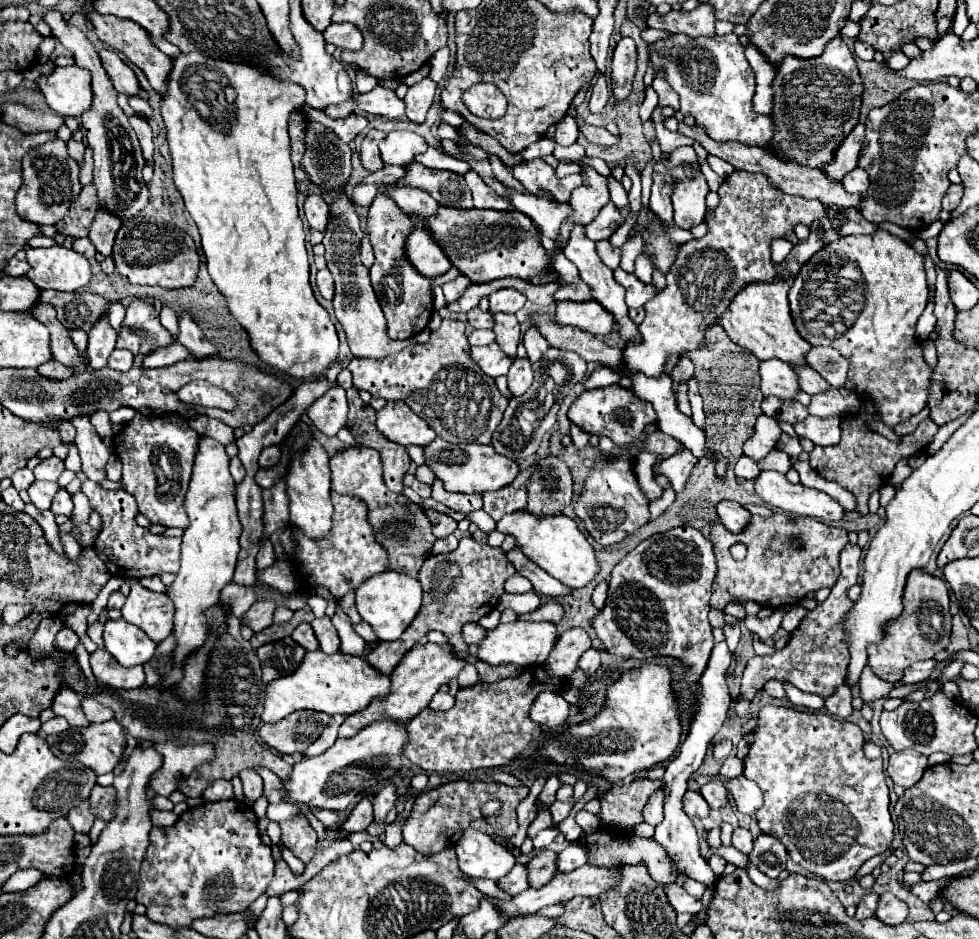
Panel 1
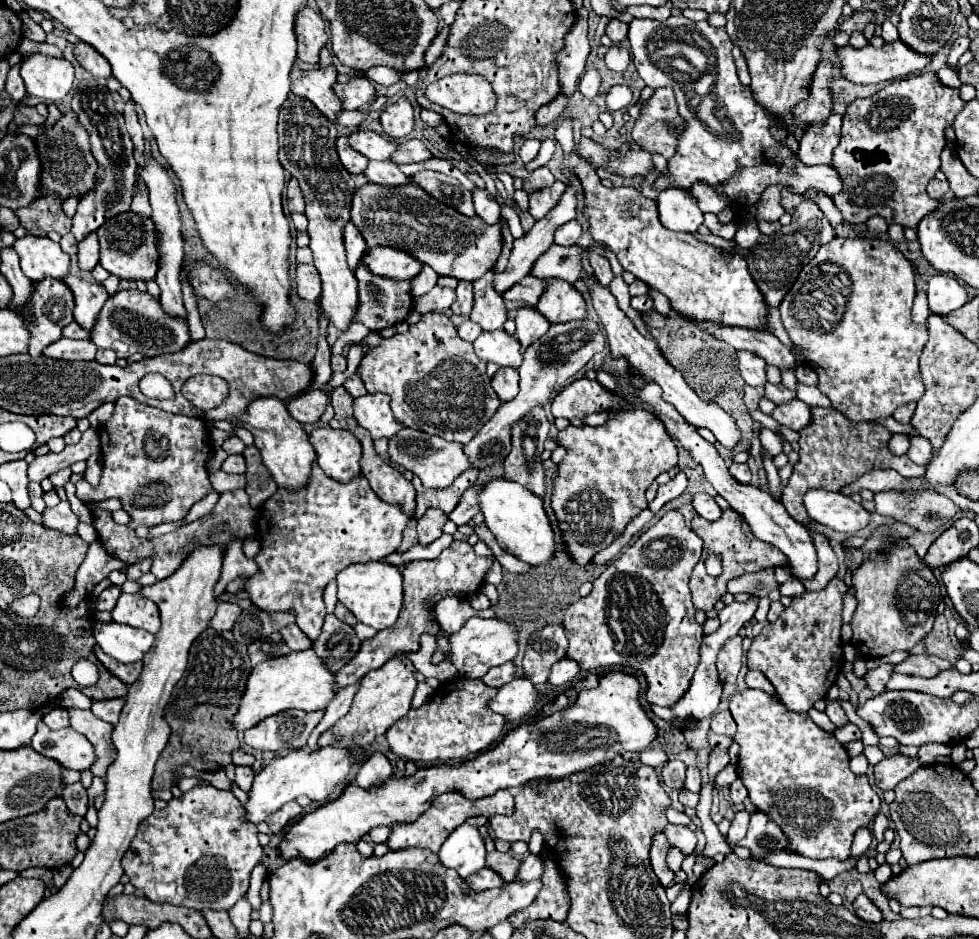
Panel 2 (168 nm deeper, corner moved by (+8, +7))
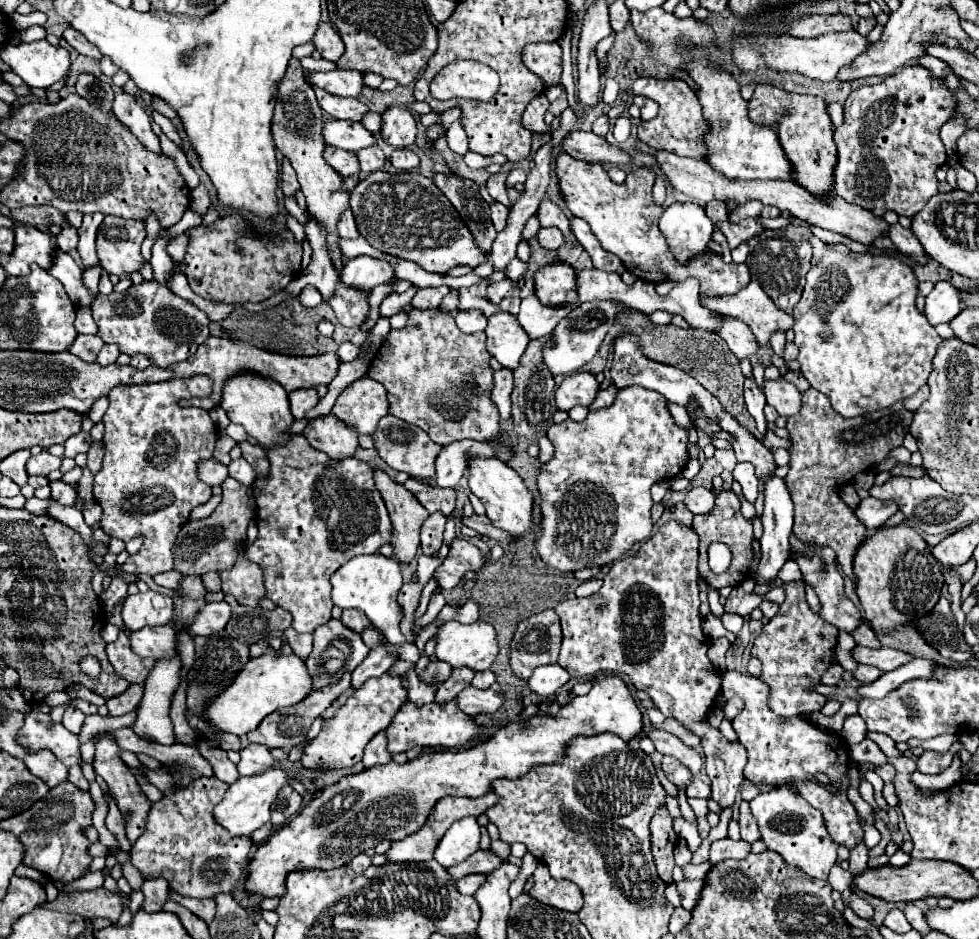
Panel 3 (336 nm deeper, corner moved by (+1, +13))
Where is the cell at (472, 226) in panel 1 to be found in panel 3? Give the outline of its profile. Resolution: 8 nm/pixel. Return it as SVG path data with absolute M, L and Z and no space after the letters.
M372 172L358 182L354 192L350 192L350 200L360 234L370 246L390 256L412 260L436 274L446 274L456 266L476 268L488 260L488 254L478 248L450 200L430 178L418 172Z

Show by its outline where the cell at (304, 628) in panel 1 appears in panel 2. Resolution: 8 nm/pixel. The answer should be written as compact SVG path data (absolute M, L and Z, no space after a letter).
M291 624L291 626L287 626L287 628L283 628L281 630L281 638L283 638L283 642L291 648L291 650L307 650L307 648L311 648L311 640L299 630L299 626L295 626L295 624Z

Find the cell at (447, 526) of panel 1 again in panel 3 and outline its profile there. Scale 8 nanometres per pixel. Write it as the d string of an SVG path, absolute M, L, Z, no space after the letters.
M434 512L426 518L426 522L420 528L420 546L424 554L434 554L442 546L442 534L444 534L446 516L440 512Z

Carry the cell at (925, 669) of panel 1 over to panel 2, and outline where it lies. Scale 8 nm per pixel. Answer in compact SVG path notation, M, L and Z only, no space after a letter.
M879 664L879 666L871 668L871 670L867 670L865 676L863 676L867 688L877 692L877 694L885 692L885 684L887 684L889 678L891 678L891 664Z

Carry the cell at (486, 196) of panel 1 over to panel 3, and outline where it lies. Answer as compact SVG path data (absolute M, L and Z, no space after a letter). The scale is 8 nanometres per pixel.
M494 202L490 204L490 218L492 218L492 224L496 228L496 232L500 232L504 226L506 226L506 216L508 216L508 208L500 202Z

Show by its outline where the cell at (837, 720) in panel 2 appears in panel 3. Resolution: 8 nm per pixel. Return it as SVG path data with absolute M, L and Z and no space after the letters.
M856 714L856 716L846 716L844 720L844 728L842 728L842 738L852 746L852 744L858 744L864 740L866 736L866 724L864 720Z

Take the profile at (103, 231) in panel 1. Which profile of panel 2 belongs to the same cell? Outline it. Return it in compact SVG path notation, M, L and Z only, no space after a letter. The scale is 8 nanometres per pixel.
M89 234L85 238L85 242L79 244L79 252L77 252L77 258L79 258L79 268L81 270L93 270L99 262L99 240L97 240L97 234Z

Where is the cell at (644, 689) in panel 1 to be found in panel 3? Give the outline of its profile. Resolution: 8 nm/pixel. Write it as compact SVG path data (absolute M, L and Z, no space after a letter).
M608 674L602 680L596 680L592 690L584 696L576 696L570 704L562 706L556 716L532 716L528 720L516 720L500 728L490 740L476 744L466 750L458 752L434 752L434 754L422 754L416 760L410 760L406 764L396 764L388 762L386 766L374 766L368 768L360 774L344 776L340 778L334 786L324 788L318 796L314 796L304 810L294 816L286 826L278 828L254 854L250 862L250 876L246 882L246 888L250 892L256 892L264 898L268 896L282 896L284 894L284 878L292 870L308 870L308 868L318 868L318 870L332 870L344 864L350 864L354 856L360 852L374 848L382 840L402 840L416 830L420 830L432 810L432 806L442 798L442 796L468 796L468 798L478 798L484 796L490 790L490 784L500 778L522 778L530 768L542 766L542 764L556 764L562 760L566 754L566 744L574 740L574 736L598 736L602 732L612 732L620 736L622 740L632 740L640 736L644 728L642 722L642 712L636 704L636 698L632 696L630 688L626 682L616 676Z

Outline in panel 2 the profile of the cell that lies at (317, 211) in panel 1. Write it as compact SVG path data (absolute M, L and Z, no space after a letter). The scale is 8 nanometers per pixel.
M295 178L287 180L287 208L291 212L303 212L303 194Z

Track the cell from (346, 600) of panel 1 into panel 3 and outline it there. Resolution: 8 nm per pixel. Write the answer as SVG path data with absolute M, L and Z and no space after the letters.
M346 608L346 612L342 612L340 620L354 632L362 632L362 628L370 626L370 620L366 620L366 616L362 616L362 612L354 612L354 608L352 610Z

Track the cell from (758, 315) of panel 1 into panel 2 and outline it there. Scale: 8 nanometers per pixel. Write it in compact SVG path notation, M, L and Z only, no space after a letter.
M579 164L579 166L571 168L571 172L579 178L579 182L583 186L583 196L585 196L583 214L589 220L587 230L593 236L593 240L597 244L605 246L607 250L611 250L617 256L619 264L627 272L635 274L637 280L641 280L649 288L665 294L677 314L683 314L693 320L723 322L725 326L747 326L753 330L763 330L763 314L767 314L767 308L763 306L763 296L759 294L759 288L755 286L743 256L733 254L733 258L727 262L727 254L721 248L701 242L693 234L683 234L683 232L675 234L673 230L667 230L659 222L655 200L649 200L639 190L627 188L627 186L605 188L593 166Z

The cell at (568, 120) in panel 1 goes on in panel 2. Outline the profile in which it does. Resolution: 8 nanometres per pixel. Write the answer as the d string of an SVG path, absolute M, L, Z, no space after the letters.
M546 138L542 141L542 146L537 157L530 163L525 164L525 170L533 171L539 166L544 166L552 157L556 149L556 142Z

